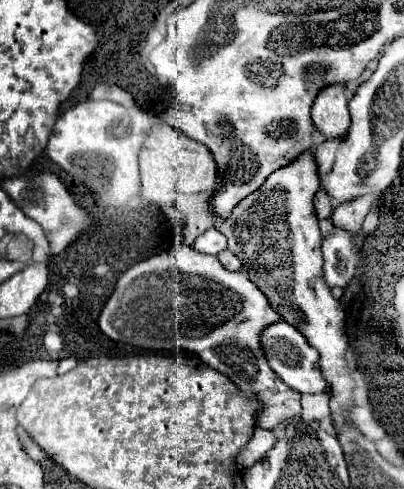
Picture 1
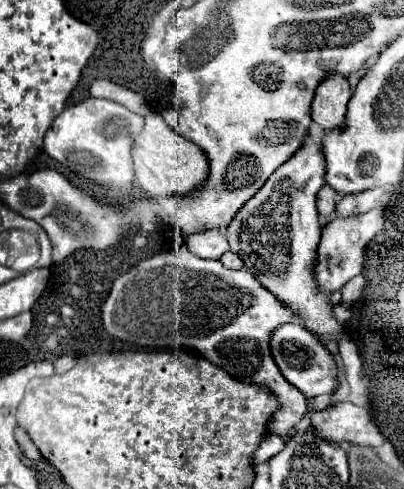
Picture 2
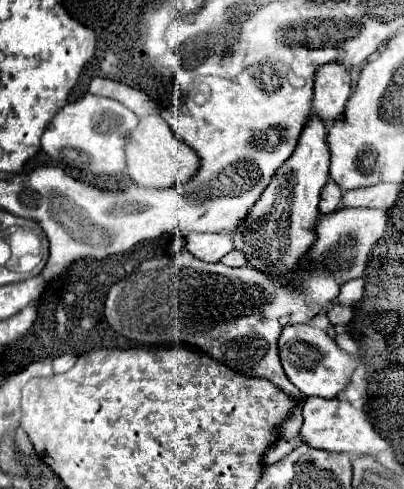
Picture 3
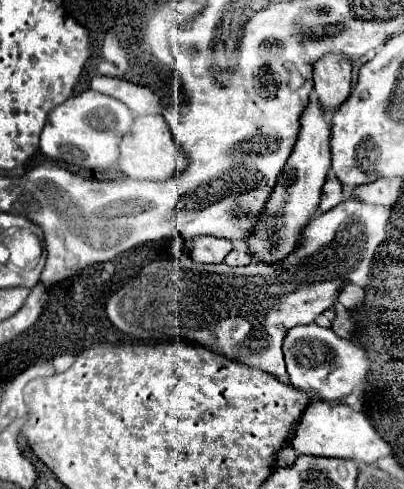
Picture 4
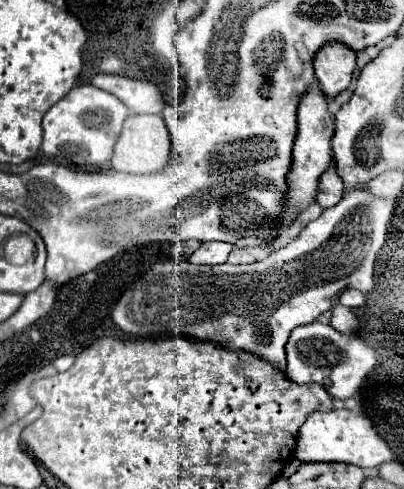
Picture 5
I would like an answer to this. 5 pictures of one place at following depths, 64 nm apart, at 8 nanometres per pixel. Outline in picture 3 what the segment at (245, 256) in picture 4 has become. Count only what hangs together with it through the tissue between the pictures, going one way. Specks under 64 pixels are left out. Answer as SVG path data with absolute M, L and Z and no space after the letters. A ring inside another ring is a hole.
M232 250L230 254L226 254L220 262L226 264L226 266L246 266L246 264L248 264L246 258L244 258L244 254L238 252L238 250Z

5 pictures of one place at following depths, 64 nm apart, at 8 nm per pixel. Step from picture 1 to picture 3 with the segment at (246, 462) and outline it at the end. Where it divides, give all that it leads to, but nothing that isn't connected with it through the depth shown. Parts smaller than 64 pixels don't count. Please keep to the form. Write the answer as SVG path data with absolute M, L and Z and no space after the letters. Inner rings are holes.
M280 438L266 454L264 454L264 464L276 464L280 462L284 456L288 456L288 452L292 452L294 442L288 442L284 438Z

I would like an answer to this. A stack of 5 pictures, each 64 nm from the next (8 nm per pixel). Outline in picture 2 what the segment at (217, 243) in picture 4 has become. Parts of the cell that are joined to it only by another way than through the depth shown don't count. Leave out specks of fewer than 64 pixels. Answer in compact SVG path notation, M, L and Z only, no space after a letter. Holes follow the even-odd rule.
M218 228L200 232L200 234L190 234L186 238L186 246L192 254L206 258L206 260L220 260L222 254L226 254L230 250L226 236Z

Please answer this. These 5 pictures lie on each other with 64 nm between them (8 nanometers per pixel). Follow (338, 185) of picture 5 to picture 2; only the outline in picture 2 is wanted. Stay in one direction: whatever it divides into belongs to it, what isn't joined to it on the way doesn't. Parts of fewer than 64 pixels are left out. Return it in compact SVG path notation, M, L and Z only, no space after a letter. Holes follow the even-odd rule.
M322 186L320 188L320 192L318 192L318 212L320 212L320 216L332 216L334 214L334 210L336 210L336 198L338 198L338 194L334 194L332 192L332 188L328 188L328 186Z

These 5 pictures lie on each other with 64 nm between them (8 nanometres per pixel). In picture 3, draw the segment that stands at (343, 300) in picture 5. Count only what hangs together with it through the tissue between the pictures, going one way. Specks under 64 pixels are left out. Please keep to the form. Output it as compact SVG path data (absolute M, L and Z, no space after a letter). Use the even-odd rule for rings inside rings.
M350 280L340 288L338 302L342 306L354 306L364 294L364 280Z

